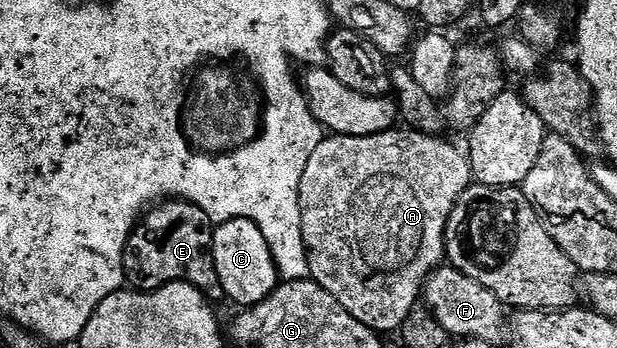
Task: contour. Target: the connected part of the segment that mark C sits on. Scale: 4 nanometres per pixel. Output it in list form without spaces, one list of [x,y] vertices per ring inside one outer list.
[[[223,220],[213,229],[214,269],[218,275],[217,287],[239,309],[255,308],[280,283],[274,255],[270,252],[264,234],[250,220]]]

